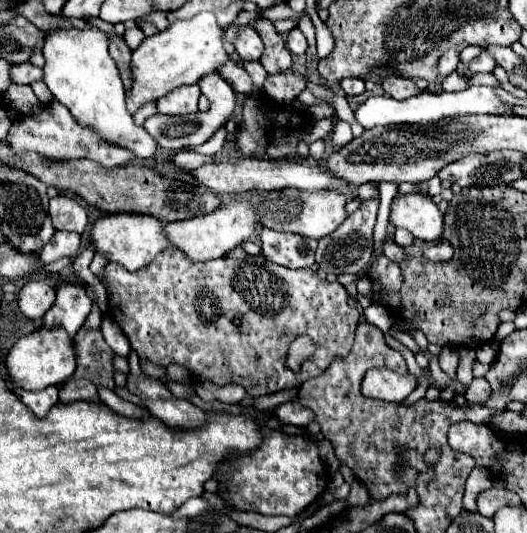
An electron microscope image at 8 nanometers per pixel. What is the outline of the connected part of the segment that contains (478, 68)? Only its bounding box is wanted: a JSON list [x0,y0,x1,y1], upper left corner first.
[457,51,497,77]

